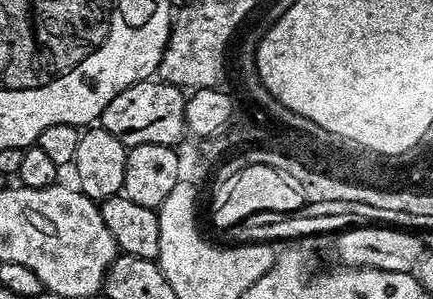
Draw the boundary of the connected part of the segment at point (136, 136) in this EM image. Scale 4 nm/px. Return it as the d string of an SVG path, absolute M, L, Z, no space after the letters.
M160 79L140 81L119 91L119 95L115 95L115 99L103 107L99 125L126 147L139 143L163 143L176 147L187 137L184 119L186 98L186 94L176 85L168 85Z

